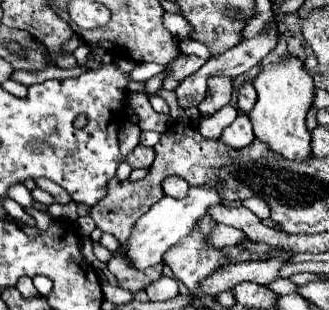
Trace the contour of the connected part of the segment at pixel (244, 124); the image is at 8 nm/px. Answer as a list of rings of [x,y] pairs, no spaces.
[[[237,116],[235,122],[231,122],[223,132],[221,132],[221,138],[219,142],[231,146],[231,148],[245,148],[249,146],[251,142],[255,140],[253,136],[253,128],[251,128],[251,120],[249,116]]]

